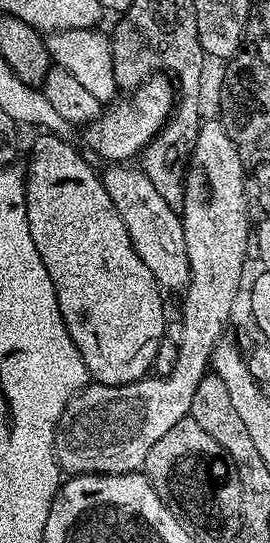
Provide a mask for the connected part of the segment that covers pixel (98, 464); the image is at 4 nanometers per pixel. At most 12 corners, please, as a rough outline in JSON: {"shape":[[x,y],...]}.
{"shape":[[205,121],[180,215],[176,366],[94,382],[54,430],[70,476],[139,471],[189,417],[252,240],[240,154]]}

